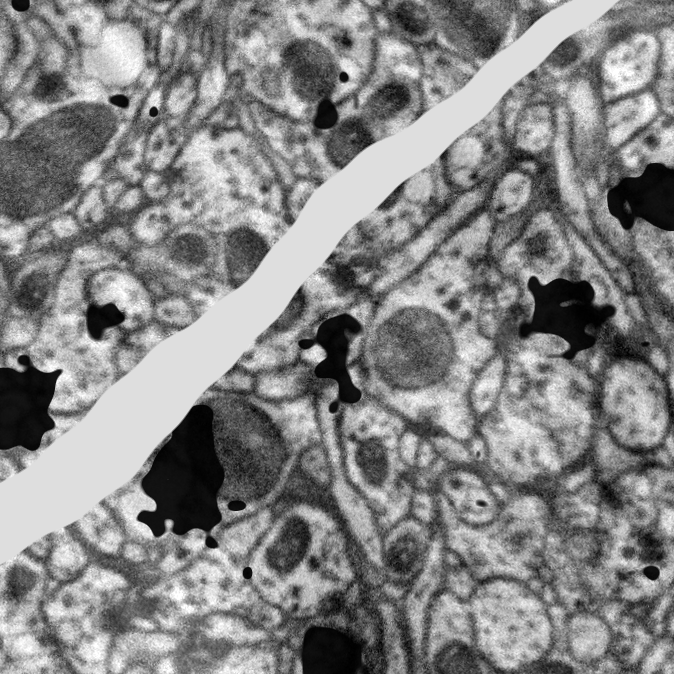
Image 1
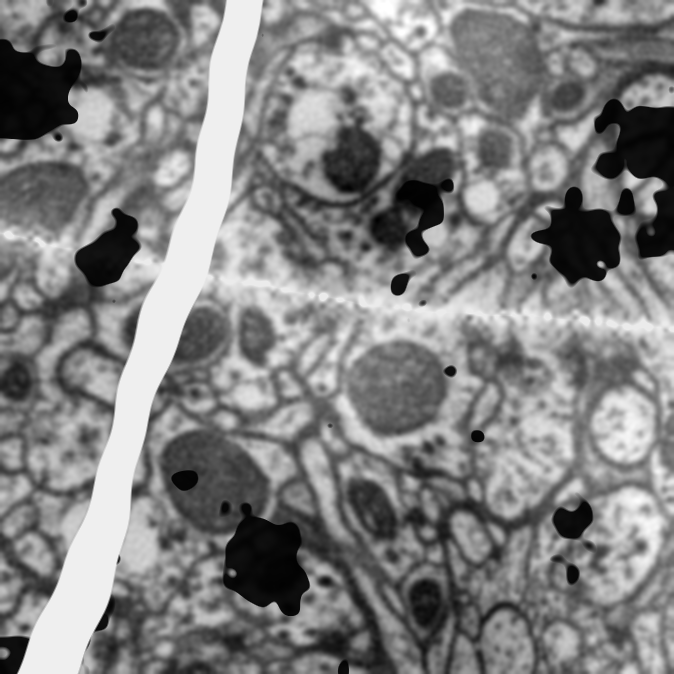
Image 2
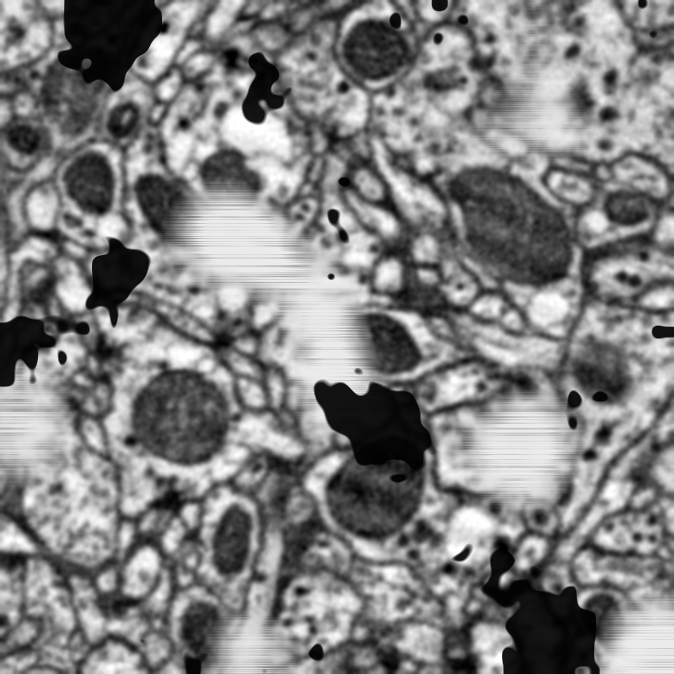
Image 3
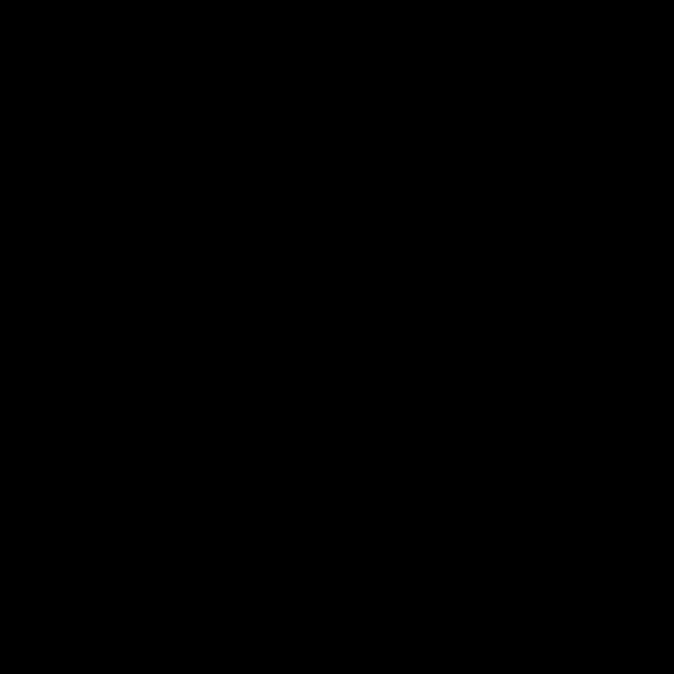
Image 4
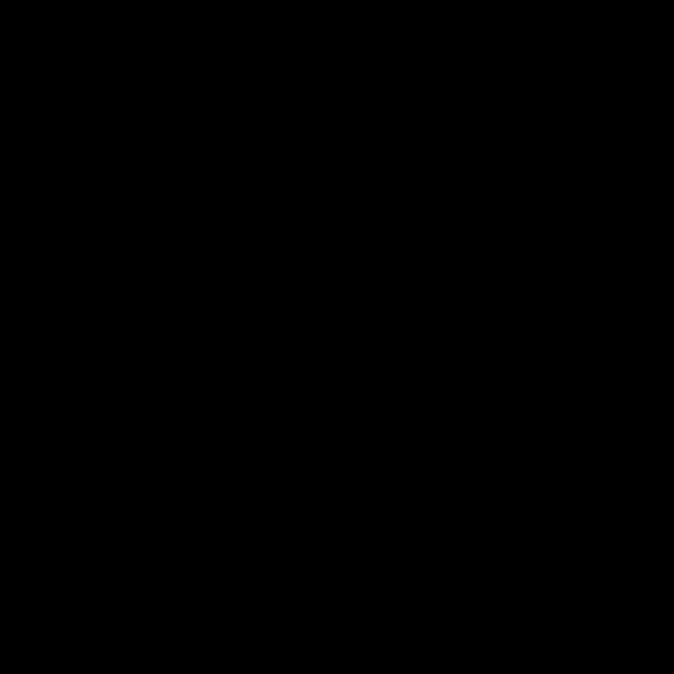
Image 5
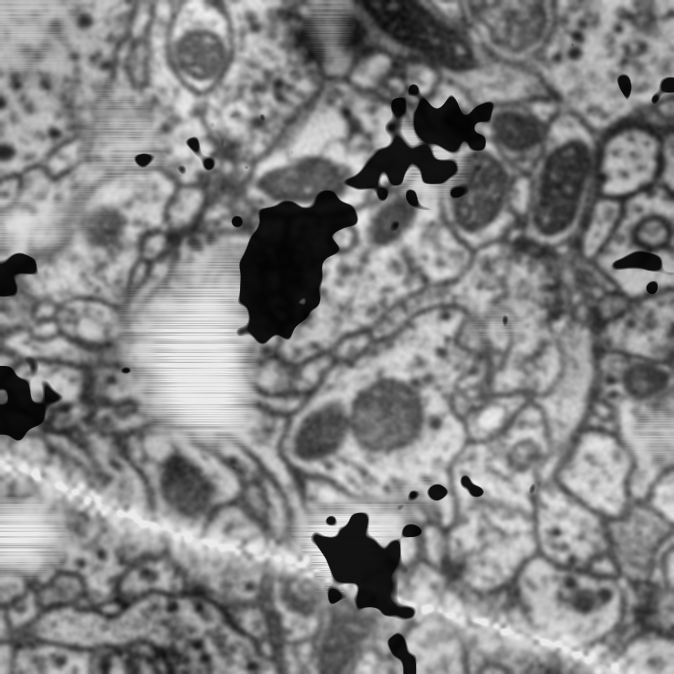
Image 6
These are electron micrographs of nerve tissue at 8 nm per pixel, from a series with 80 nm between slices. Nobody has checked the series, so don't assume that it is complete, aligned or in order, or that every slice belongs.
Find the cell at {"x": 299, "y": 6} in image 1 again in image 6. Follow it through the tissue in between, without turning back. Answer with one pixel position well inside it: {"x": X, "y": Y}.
{"x": 348, "y": 147}

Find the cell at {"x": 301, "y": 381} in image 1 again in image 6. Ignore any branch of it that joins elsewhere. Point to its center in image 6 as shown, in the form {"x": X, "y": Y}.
{"x": 382, "y": 426}

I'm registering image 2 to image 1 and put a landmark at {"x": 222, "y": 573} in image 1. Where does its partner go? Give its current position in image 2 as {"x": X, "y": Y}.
{"x": 200, "y": 598}

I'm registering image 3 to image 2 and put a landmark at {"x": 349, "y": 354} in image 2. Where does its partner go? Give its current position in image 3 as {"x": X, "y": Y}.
{"x": 223, "y": 379}

